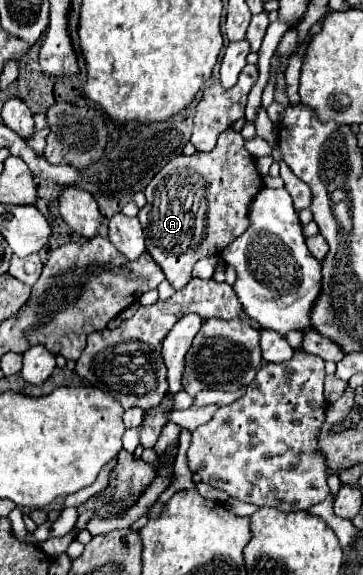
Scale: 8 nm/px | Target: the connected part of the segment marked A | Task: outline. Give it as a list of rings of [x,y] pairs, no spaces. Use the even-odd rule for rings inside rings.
[[[227,129],[225,133],[221,133],[217,147],[211,153],[195,153],[191,157],[187,155],[179,155],[175,159],[171,159],[155,179],[151,179],[151,185],[147,185],[145,189],[145,197],[147,197],[147,205],[139,211],[139,221],[147,239],[147,251],[151,253],[151,257],[155,259],[155,263],[163,269],[167,281],[175,287],[175,289],[183,289],[183,285],[187,285],[187,281],[191,279],[191,269],[193,265],[203,259],[203,257],[213,257],[219,255],[233,239],[237,239],[243,231],[247,231],[249,227],[249,203],[253,201],[253,197],[263,189],[261,185],[261,175],[257,171],[257,163],[255,157],[249,155],[249,151],[245,149],[245,139],[241,133]],[[199,177],[207,189],[207,229],[199,231]]]

